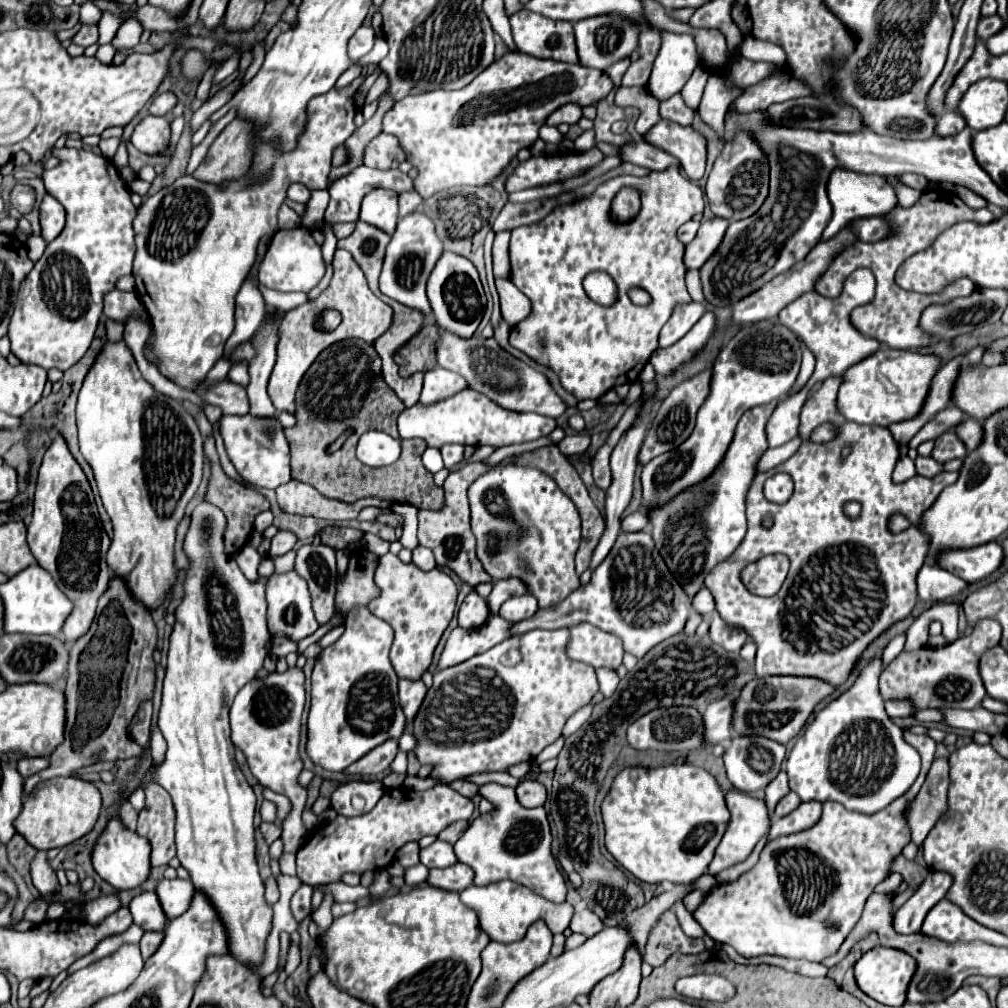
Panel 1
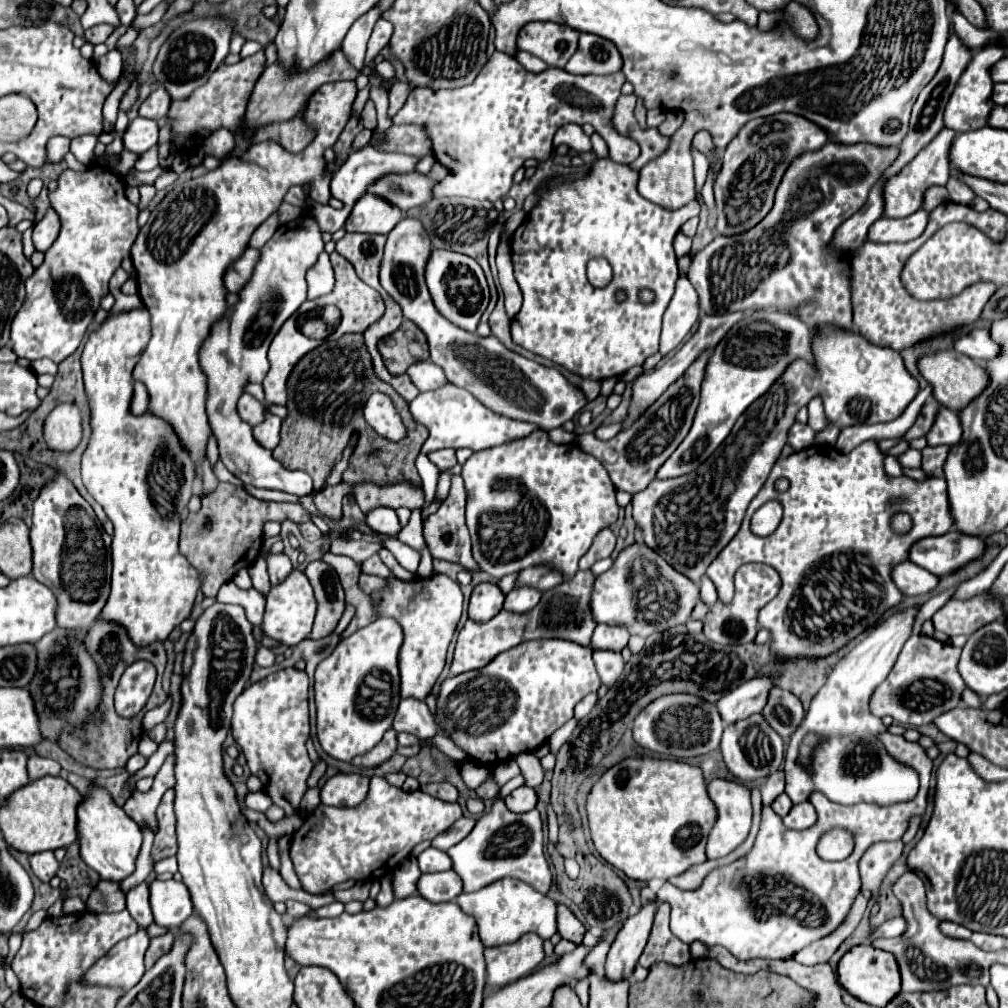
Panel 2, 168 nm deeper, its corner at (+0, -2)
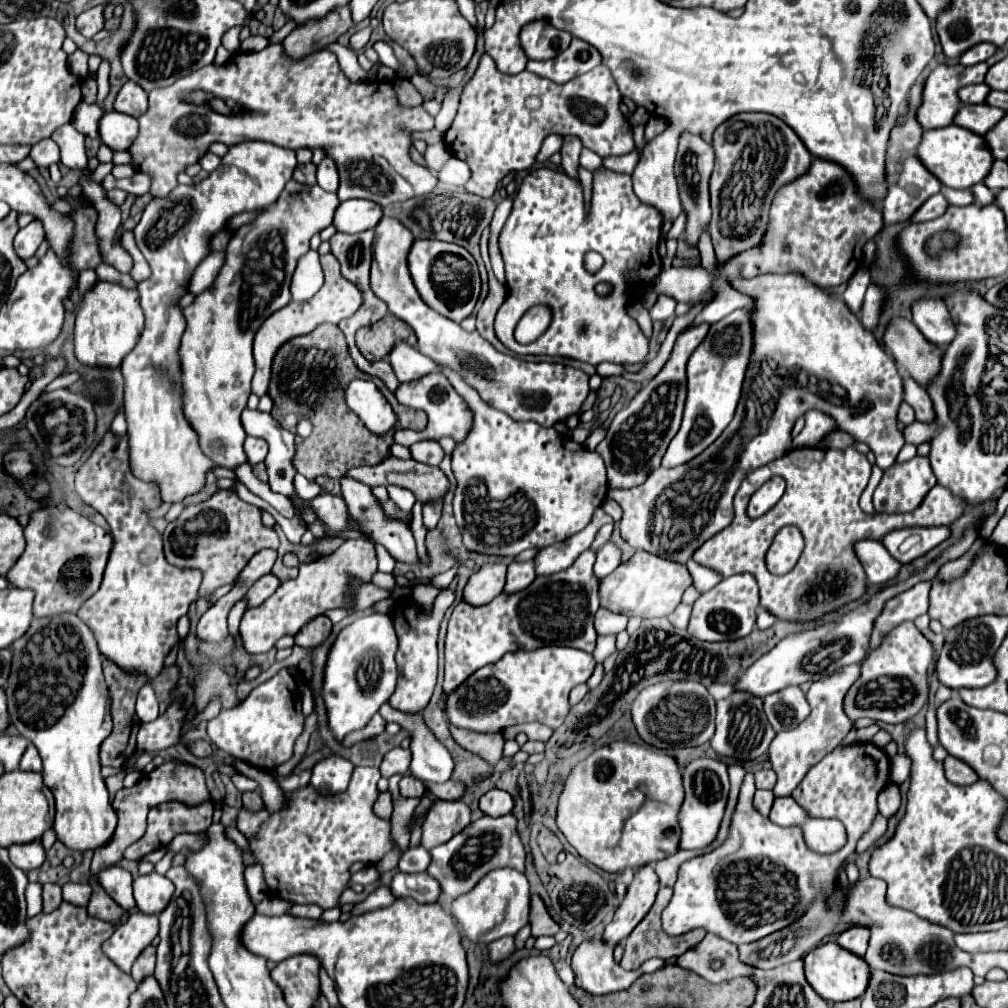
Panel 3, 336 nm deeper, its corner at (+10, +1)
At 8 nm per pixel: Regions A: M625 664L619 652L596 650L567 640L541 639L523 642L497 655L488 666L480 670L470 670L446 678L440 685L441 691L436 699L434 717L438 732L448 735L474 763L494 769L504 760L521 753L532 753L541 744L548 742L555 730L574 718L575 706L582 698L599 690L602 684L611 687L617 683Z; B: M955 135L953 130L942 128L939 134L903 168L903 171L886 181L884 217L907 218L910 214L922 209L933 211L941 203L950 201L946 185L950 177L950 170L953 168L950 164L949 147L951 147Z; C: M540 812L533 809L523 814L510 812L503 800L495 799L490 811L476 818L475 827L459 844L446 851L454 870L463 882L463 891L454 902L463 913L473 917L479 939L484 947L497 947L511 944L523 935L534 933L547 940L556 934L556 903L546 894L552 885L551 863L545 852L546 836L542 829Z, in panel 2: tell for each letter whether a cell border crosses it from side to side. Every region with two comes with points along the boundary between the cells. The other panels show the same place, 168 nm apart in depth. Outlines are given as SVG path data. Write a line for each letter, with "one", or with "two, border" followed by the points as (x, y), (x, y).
A: two, border (592, 649), (592, 660), (602, 683)
B: two, border (945, 187), (942, 185), (930, 187), (923, 194), (922, 208)
C: two, border (462, 893), (481, 889), (501, 877), (508, 876), (515, 877), (532, 885), (545, 895)

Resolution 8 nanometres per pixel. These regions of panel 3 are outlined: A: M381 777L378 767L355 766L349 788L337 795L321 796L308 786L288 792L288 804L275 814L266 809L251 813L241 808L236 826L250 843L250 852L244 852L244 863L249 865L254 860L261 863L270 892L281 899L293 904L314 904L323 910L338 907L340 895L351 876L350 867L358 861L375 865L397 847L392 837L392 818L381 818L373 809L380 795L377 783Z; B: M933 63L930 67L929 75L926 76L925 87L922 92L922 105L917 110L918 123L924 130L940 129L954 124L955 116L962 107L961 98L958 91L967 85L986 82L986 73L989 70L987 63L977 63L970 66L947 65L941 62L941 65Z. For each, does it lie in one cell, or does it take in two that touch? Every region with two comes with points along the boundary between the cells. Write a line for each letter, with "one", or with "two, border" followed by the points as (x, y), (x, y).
A: one
B: one

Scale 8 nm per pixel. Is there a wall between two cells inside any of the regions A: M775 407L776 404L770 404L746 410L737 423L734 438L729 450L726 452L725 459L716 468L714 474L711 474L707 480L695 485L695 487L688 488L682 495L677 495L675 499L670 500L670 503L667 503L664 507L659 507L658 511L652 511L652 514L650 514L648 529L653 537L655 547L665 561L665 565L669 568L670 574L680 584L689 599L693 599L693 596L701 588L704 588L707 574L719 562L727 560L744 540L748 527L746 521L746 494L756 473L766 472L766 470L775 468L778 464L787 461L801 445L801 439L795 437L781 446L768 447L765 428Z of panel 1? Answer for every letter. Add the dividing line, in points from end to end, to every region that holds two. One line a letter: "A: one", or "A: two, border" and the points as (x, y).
A: two, border (767, 446), (766, 450), (755, 462), (756, 472)

